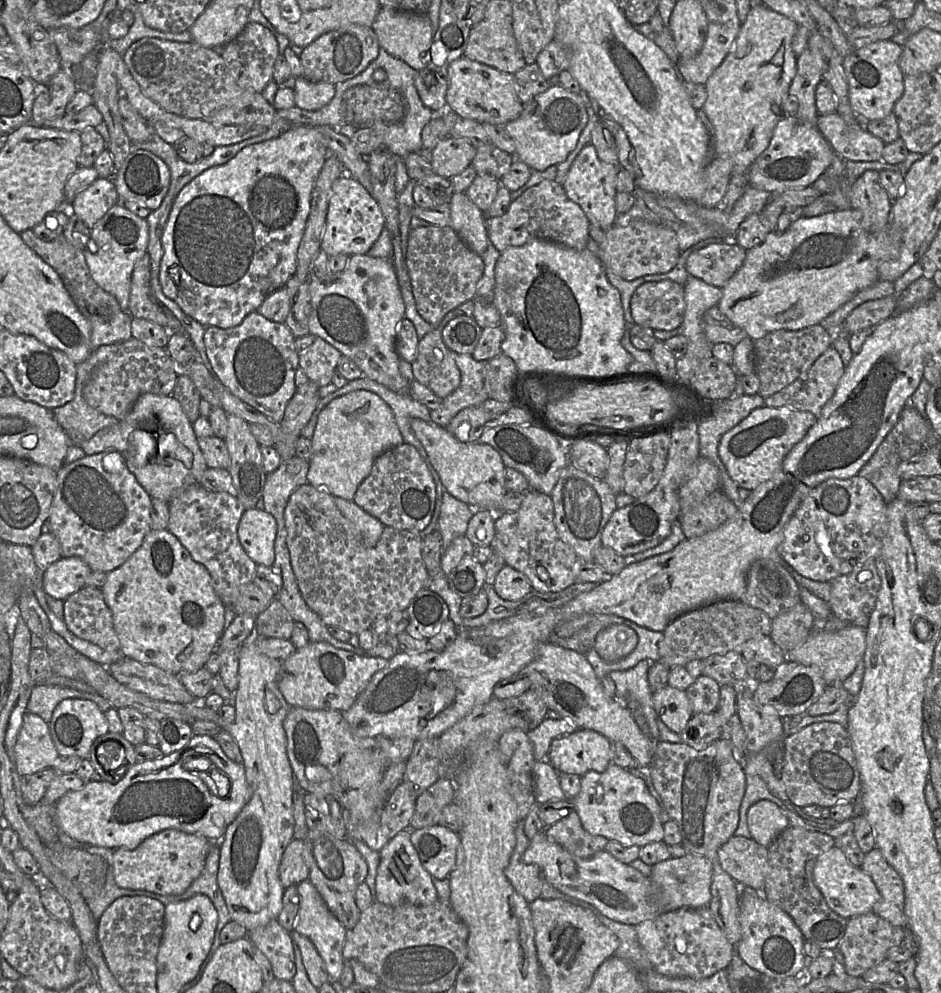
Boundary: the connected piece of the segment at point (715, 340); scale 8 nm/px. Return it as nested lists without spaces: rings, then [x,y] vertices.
[[[717,306],[704,313],[703,329],[711,344],[728,343],[734,347],[747,337],[747,333],[735,326]]]

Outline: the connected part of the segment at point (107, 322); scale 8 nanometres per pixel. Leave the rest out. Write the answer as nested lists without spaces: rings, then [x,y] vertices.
[[[31,229],[20,235],[25,244],[56,271],[78,310],[91,323],[92,351],[100,346],[120,344],[131,338],[132,316],[128,311],[121,309],[113,295],[95,283],[88,269],[83,250],[73,246],[63,234],[52,241],[39,239]]]

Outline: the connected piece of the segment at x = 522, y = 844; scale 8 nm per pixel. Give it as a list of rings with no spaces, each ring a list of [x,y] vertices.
[[[518,820],[515,835],[516,846],[505,869],[505,875],[513,888],[530,904],[541,894],[541,868],[522,861],[522,855],[529,846],[529,839],[524,831],[524,820]]]

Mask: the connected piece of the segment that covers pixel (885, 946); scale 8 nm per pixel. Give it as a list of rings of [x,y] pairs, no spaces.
[[[874,912],[858,915],[848,919],[847,927],[837,950],[845,959],[845,971],[850,976],[862,977],[870,968],[886,959],[890,948],[901,946],[904,928],[894,926]]]

